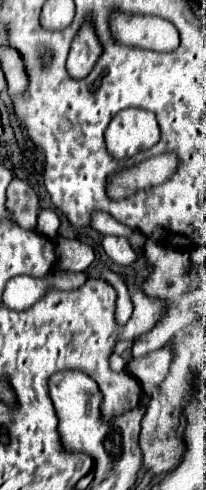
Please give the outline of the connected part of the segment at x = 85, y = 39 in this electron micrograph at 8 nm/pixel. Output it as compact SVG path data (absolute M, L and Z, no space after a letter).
M84 20L72 42L72 50L68 56L68 74L72 78L86 78L92 72L94 64L100 60L100 52L102 44L96 36L92 20Z

